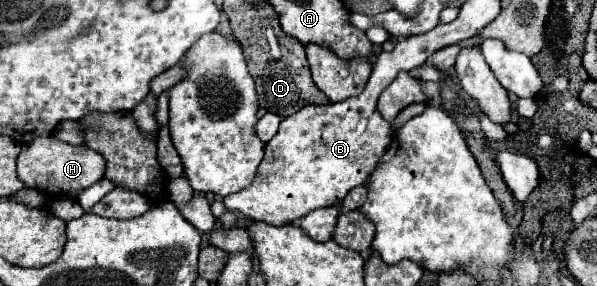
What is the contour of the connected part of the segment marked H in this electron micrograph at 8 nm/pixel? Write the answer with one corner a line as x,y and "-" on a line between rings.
42,136
22,146
16,166
18,166
18,178
20,182
24,182
26,188
38,190
48,200
62,200
62,198
76,200
82,190
102,180
106,162
98,152
90,150
88,146
68,146
66,142
54,136

